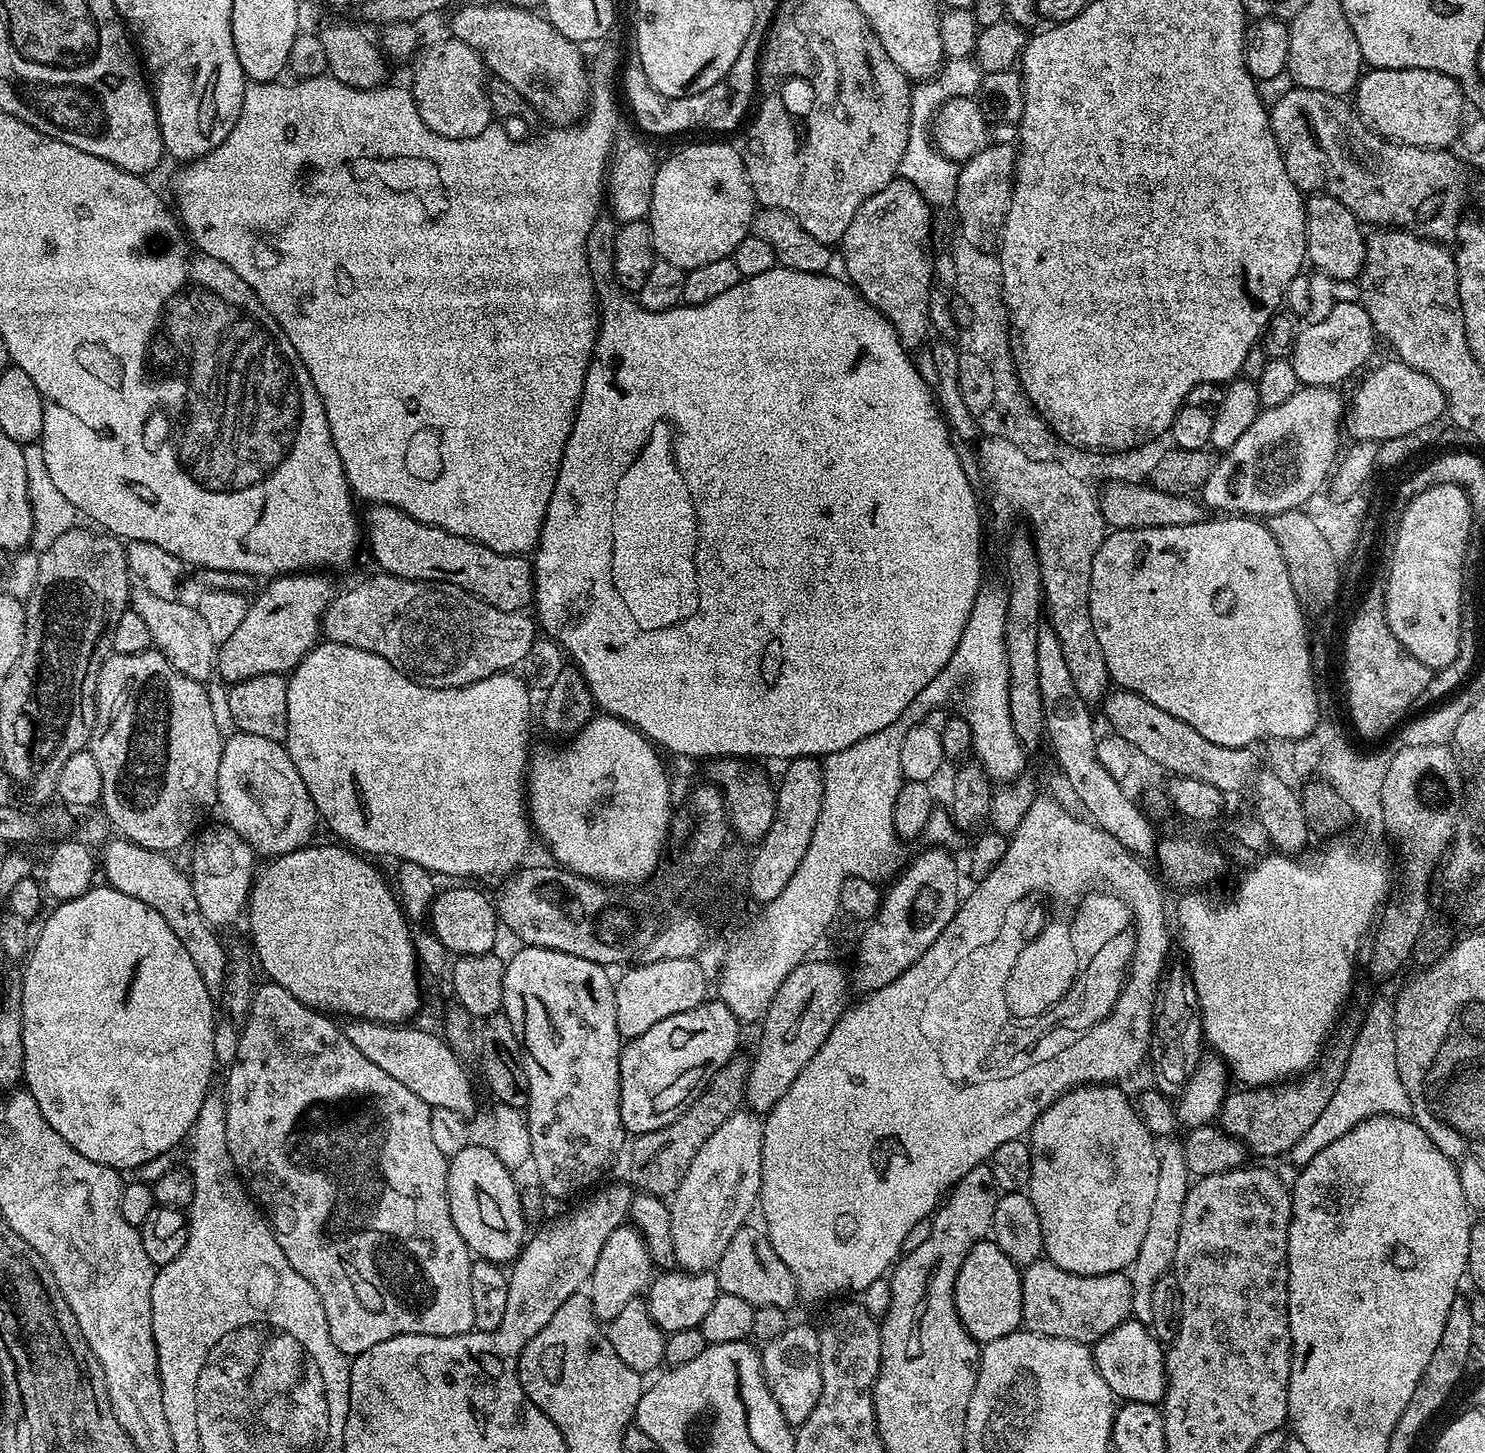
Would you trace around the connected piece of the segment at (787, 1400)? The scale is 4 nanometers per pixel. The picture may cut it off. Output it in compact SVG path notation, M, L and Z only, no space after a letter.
M793 1323L781 1336L763 1345L760 1365L764 1367L764 1380L770 1394L774 1402L778 1402L786 1422L793 1426L806 1422L822 1394L819 1331L808 1324Z

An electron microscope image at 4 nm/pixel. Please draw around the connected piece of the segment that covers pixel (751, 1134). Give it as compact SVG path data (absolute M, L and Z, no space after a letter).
M737 1110L706 1138L706 1146L690 1162L690 1170L686 1170L670 1200L674 1258L683 1271L715 1269L722 1254L726 1254L726 1246L730 1246L730 1238L745 1227L747 1220L744 1219L757 1207L762 1182L763 1137L761 1117L751 1110Z

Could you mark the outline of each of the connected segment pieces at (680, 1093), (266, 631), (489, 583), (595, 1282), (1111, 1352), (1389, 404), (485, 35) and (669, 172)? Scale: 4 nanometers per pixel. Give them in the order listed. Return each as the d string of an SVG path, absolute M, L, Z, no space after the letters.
M708 998L697 1008L662 1018L646 1034L631 1037L620 1049L620 1113L625 1133L653 1132L680 1117L708 1089L710 1078L737 1055L740 1031L742 1025L728 1007L718 998Z
M305 570L299 574L278 576L267 581L268 584L252 600L245 612L245 618L238 625L238 630L222 642L216 650L215 671L220 672L229 685L237 684L240 680L254 678L262 674L288 674L296 668L298 662L311 648L316 647L322 636L322 617L324 611L334 599L332 584L327 575L316 570Z
M372 504L369 509L362 516L366 548L368 544L387 575L453 584L503 612L518 612L533 603L532 560L527 555L495 552L473 540L418 522L389 504Z
M631 1226L614 1230L614 1234L606 1238L606 1246L602 1246L602 1254L598 1254L598 1266L594 1266L590 1281L592 1309L597 1320L610 1322L618 1318L626 1302L637 1299L649 1287L653 1276L654 1265L640 1231Z
M1135 1318L1124 1320L1110 1334L1106 1334L1094 1345L1096 1365L1106 1378L1106 1386L1110 1386L1113 1397L1121 1401L1142 1402L1159 1405L1168 1388L1168 1375L1164 1369L1166 1348L1161 1341L1152 1335L1147 1324L1141 1324Z
M1389 358L1385 364L1380 364L1360 385L1356 388L1352 400L1347 401L1342 428L1345 433L1348 432L1353 437L1353 441L1370 440L1379 442L1381 440L1389 440L1390 438L1399 438L1402 434L1410 434L1410 430L1418 430L1422 426L1430 426L1437 423L1445 415L1446 401L1442 390L1438 386L1438 382L1434 382L1434 378L1430 378L1426 374L1422 374L1422 370L1414 370L1410 366L1406 366L1401 360Z
M511 2L504 4L464 4L451 13L455 39L466 42L483 60L485 69L493 77L514 86L526 100L531 111L545 116L555 126L572 126L585 115L590 95L590 68L584 64L581 45L558 34L554 26L539 11L516 8Z
M692 144L689 148L684 148L681 152L674 153L669 160L661 159L659 161L656 177L654 178L654 194L652 195L650 210L646 217L648 225L652 228L656 255L659 259L687 270L689 268L697 268L698 266L706 266L706 262L718 262L718 258L729 258L733 250L738 246L738 242L742 242L742 238L750 235L753 215L754 197L752 194L752 183L748 180L748 172L744 169L743 155L737 149L735 152L728 144Z

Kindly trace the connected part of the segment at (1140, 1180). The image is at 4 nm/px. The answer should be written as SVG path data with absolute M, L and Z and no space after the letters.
M1115 1083L1084 1084L1067 1092L1036 1119L1027 1137L1032 1161L1026 1191L1042 1222L1044 1256L1070 1274L1097 1276L1131 1269L1150 1223L1150 1209L1158 1190L1160 1152L1137 1105L1133 1101L1131 1104L1120 1088Z

